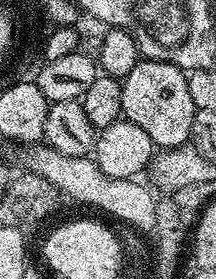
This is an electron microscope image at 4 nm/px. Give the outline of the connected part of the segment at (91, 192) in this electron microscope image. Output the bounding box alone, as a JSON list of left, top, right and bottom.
[28,145,156,234]

